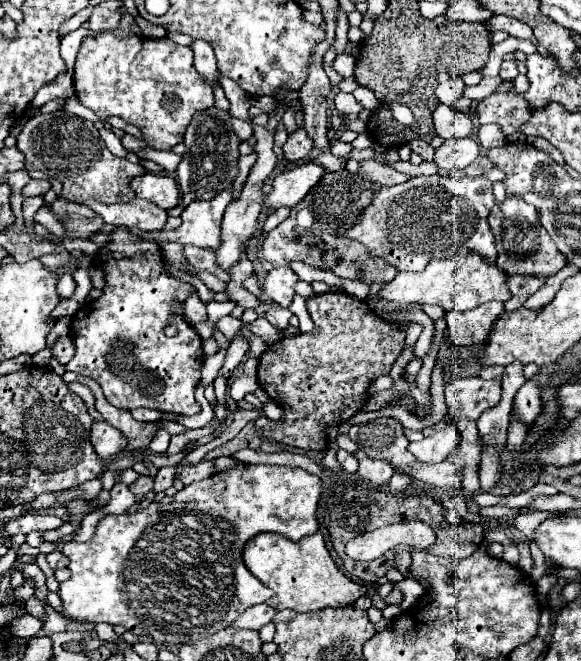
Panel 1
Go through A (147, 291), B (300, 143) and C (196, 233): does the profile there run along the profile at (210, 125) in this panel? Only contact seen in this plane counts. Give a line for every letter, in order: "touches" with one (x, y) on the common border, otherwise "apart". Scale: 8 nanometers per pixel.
A: apart
B: apart
C: touches (204, 199)

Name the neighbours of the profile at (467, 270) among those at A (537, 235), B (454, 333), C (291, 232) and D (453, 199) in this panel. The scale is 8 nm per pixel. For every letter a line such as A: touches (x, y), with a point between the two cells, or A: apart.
A: touches (500, 269)
B: touches (475, 306)
C: touches (391, 280)
D: touches (448, 257)

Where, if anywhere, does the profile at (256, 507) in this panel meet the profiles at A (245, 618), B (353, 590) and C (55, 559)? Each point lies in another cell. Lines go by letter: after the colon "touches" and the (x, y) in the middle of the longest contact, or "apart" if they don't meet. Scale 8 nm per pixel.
A: touches (247, 608)
B: touches (251, 540)
C: touches (67, 557)

